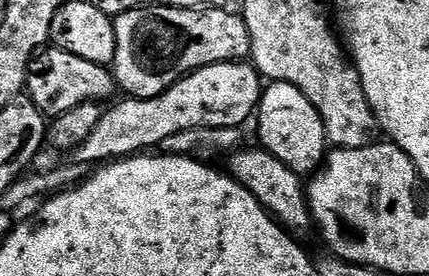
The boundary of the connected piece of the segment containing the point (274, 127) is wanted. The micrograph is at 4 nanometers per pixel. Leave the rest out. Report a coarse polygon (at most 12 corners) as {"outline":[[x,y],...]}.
{"outline":[[290,83],[261,92],[259,144],[312,175],[330,149],[310,99]]}

